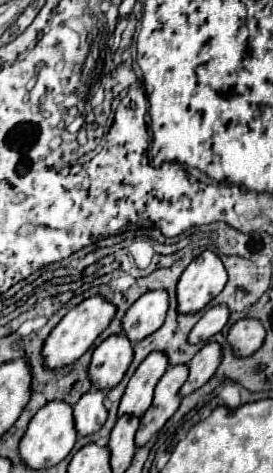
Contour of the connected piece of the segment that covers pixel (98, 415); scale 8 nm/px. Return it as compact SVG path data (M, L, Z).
M90 390L74 404L74 428L80 436L90 436L98 432L106 422L106 408L104 408L104 392Z

